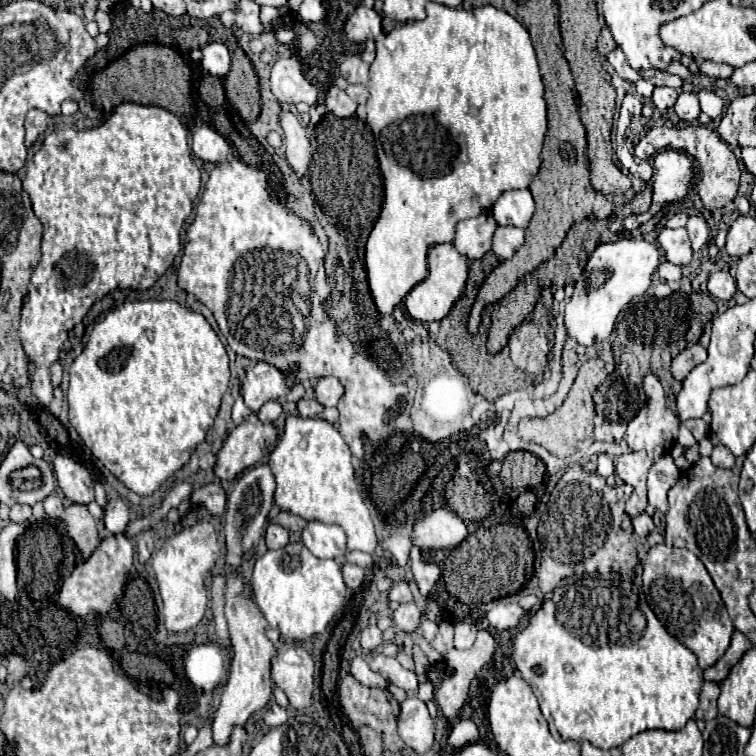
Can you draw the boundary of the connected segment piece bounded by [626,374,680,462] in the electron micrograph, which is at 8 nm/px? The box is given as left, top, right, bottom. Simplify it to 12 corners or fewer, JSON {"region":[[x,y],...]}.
{"region":[[660,380],[642,382],[646,406],[630,420],[626,442],[656,462],[672,450],[680,418],[666,408]]}

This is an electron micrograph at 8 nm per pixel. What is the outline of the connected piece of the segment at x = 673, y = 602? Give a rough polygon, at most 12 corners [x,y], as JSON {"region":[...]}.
{"region":[[656,544],[644,594],[700,668],[730,646],[734,624],[704,564]]}

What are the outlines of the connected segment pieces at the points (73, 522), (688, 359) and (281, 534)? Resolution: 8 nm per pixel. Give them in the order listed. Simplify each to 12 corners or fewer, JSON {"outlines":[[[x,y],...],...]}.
{"outlines":[[[84,504],[66,508],[64,522],[82,556],[100,544],[96,520]],[[694,344],[672,358],[670,372],[682,381],[706,360],[706,348]],[[270,524],[266,528],[268,550],[288,544],[288,530]]]}

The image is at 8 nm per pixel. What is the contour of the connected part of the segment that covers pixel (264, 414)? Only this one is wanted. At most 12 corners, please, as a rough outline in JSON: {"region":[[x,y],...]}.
{"region":[[276,400],[258,410],[262,422],[274,422],[282,414]]}

